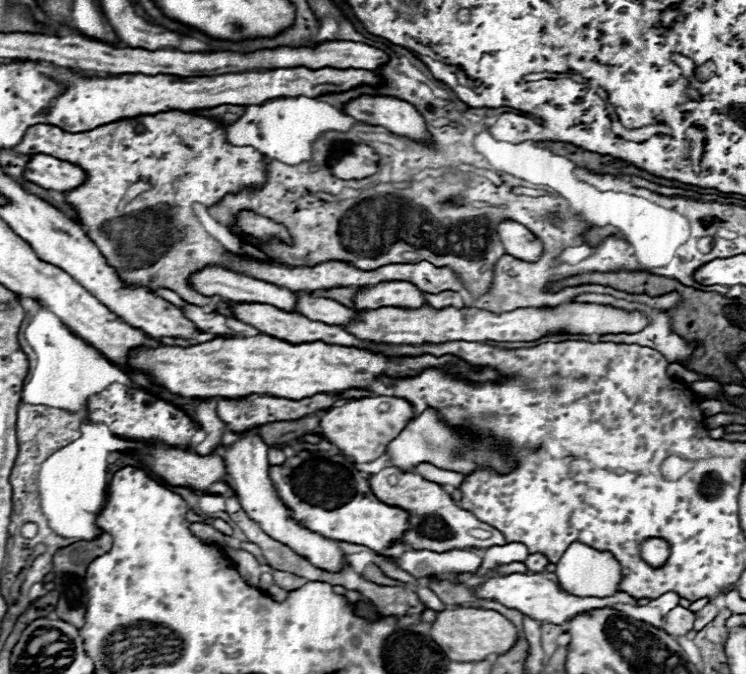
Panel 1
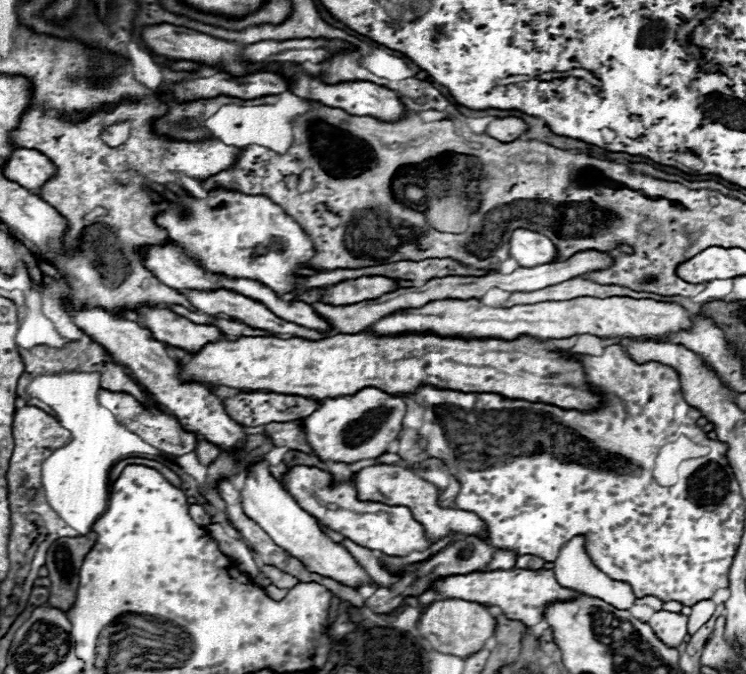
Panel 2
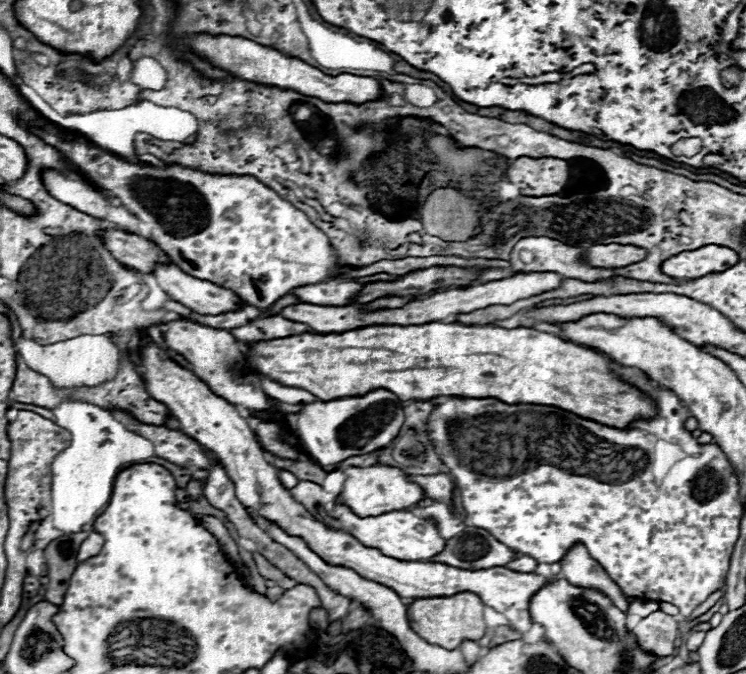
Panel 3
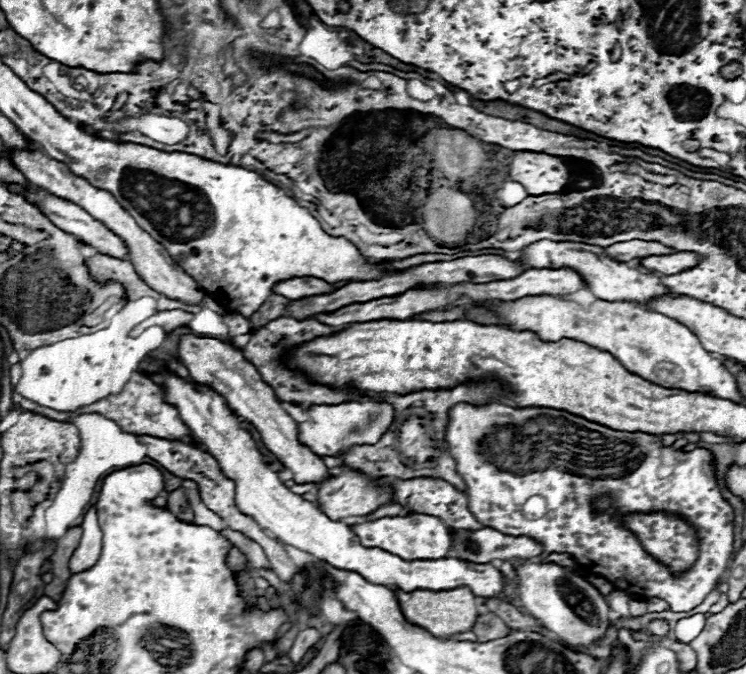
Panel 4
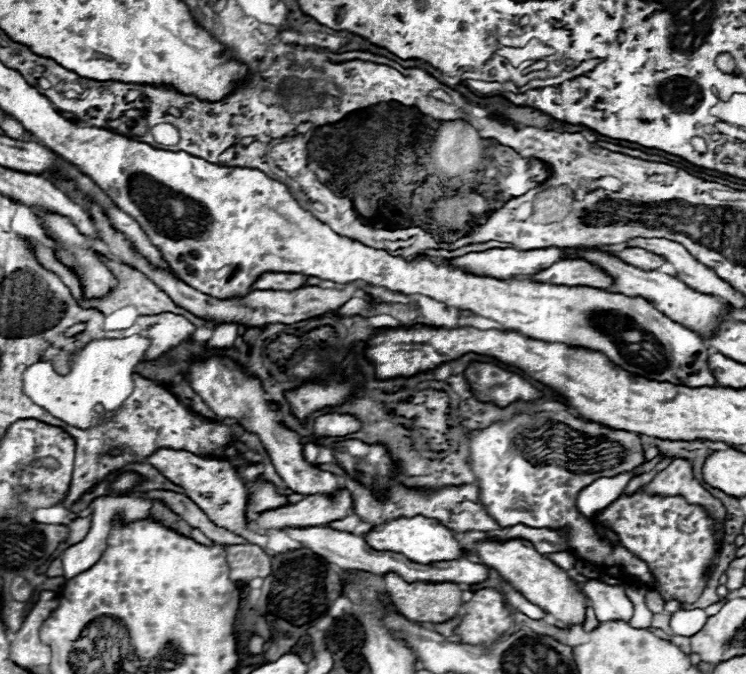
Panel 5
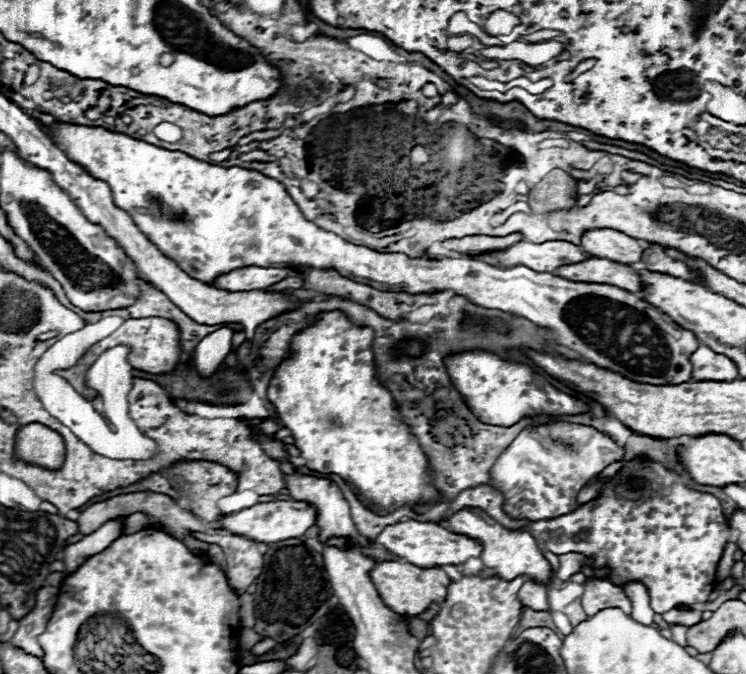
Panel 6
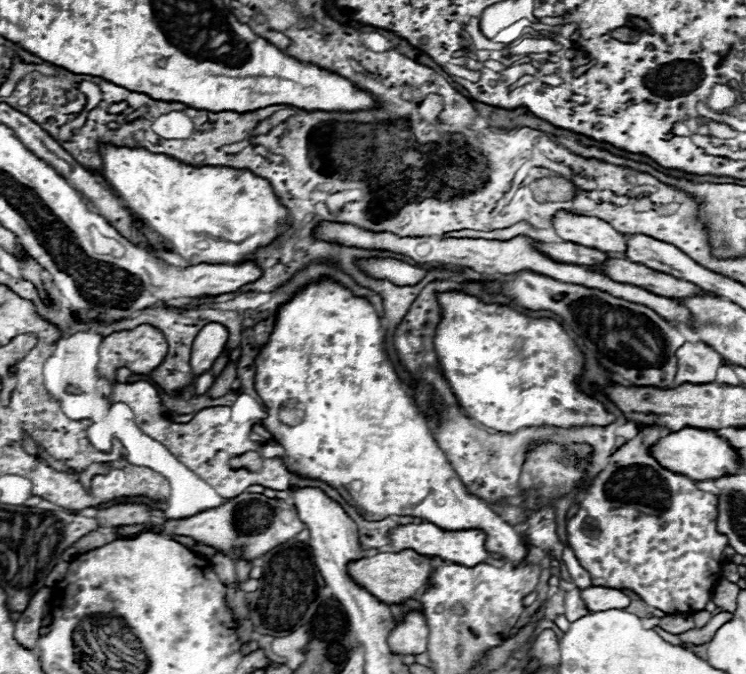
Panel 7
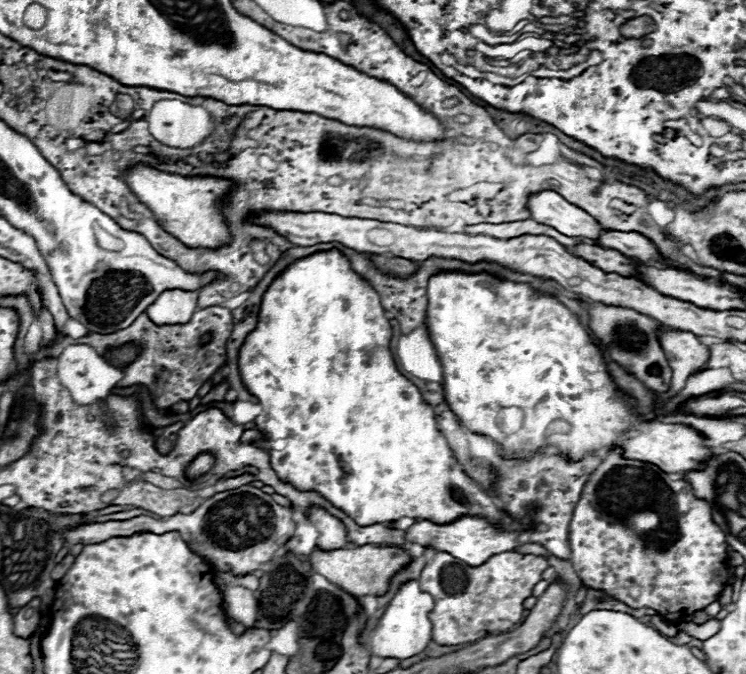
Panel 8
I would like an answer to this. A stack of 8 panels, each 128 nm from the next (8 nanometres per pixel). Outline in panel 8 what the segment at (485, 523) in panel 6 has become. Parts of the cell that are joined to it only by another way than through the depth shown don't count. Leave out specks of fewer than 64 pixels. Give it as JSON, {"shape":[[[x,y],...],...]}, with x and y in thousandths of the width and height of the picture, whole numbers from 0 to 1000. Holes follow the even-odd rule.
{"shape":[[[453,371],[397,386],[365,418],[349,454],[346,484],[322,516],[319,543],[327,573],[351,602],[343,620],[346,638],[357,653],[383,653],[378,680],[365,677],[362,682],[367,700],[399,727],[429,730],[483,780],[528,774],[542,766],[601,777],[625,763],[670,777],[673,763],[662,739],[606,680],[606,668],[587,638],[579,602],[534,552],[523,522],[523,499],[525,484],[509,451],[509,439],[491,415],[469,401],[466,383]]]}

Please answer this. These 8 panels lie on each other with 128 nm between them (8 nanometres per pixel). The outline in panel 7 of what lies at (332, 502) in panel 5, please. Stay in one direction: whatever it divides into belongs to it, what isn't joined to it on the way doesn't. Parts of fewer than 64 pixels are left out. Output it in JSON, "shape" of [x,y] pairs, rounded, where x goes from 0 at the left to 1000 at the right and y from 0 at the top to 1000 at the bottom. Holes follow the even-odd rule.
{"shape":[[[322,733],[303,748],[273,757],[257,769],[249,772],[228,772],[220,774],[223,792],[239,792],[239,795],[255,795],[263,804],[287,810],[290,816],[298,816],[300,822],[308,822],[314,810],[327,810],[327,828],[343,831],[346,825],[357,822],[367,810],[378,807],[386,798],[394,798],[399,789],[410,783],[408,774],[399,772],[397,754],[391,748],[383,748],[373,739],[357,739],[354,733]]]}

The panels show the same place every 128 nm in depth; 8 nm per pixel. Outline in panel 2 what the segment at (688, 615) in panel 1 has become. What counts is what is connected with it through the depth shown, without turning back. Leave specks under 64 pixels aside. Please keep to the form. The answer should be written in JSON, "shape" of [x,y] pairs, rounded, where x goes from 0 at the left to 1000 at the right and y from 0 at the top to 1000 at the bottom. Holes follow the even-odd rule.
{"shape":[[[885,905],[869,920],[871,932],[879,938],[879,944],[893,955],[909,961],[912,953],[922,944],[922,914],[909,908]]]}

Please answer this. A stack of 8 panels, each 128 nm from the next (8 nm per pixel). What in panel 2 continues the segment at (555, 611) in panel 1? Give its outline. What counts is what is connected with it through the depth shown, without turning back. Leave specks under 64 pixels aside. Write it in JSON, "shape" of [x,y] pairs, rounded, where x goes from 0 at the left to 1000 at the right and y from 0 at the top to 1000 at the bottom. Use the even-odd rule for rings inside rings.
{"shape":[[[662,846],[662,849],[633,849],[633,852],[611,852],[601,855],[595,861],[584,861],[579,866],[592,884],[601,887],[617,887],[617,890],[630,890],[641,896],[657,896],[657,899],[670,899],[673,908],[684,920],[697,920],[708,932],[718,929],[721,923],[729,920],[729,905],[735,896],[745,890],[767,890],[775,884],[775,878],[753,872],[740,846]]]}

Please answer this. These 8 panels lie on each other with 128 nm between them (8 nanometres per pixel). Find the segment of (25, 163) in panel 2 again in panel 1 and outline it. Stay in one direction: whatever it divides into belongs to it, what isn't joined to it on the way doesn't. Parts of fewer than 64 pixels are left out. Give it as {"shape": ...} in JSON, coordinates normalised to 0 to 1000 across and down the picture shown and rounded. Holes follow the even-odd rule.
{"shape":[[[46,228],[35,246],[32,264],[62,282],[75,282],[80,288],[94,285],[113,273],[115,255],[94,240],[78,237],[64,228]]]}

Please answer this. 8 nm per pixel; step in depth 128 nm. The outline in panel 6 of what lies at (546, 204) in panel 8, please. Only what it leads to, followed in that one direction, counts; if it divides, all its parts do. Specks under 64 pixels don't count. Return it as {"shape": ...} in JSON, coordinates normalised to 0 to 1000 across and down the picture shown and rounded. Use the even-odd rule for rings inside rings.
{"shape":[[[791,341],[780,350],[780,368],[794,380],[812,380],[831,392],[850,392],[861,386],[861,365],[855,356],[826,341]]]}

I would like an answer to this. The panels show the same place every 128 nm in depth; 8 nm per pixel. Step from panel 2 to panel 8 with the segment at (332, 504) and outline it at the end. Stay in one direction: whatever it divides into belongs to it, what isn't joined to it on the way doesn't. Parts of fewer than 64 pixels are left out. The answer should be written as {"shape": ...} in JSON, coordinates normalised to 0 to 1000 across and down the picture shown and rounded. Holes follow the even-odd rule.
{"shape":[[[619,766],[603,777],[582,777],[576,772],[563,772],[555,780],[544,786],[544,804],[550,807],[563,807],[563,810],[579,810],[582,816],[592,816],[606,822],[609,828],[630,837],[630,840],[643,840],[649,837],[657,825],[681,819],[692,810],[692,798],[700,786],[665,786],[657,774],[649,769],[633,769],[633,766]]]}

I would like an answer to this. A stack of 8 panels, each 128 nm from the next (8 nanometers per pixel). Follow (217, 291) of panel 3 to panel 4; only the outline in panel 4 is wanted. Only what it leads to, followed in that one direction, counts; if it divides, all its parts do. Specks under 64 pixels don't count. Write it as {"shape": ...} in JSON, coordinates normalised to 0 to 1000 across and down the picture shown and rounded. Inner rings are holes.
{"shape":[[[29,223],[29,226],[19,226],[16,228],[16,240],[21,243],[21,249],[38,264],[40,273],[83,294],[83,297],[94,297],[99,303],[105,303],[110,312],[115,312],[121,320],[126,320],[129,326],[137,326],[137,332],[142,332],[155,350],[161,350],[172,371],[174,371],[174,389],[180,392],[182,404],[196,415],[196,421],[201,427],[206,427],[209,433],[217,433],[220,439],[228,439],[228,445],[249,445],[252,451],[265,451],[276,442],[276,433],[263,421],[263,415],[257,409],[252,409],[231,383],[228,377],[217,368],[217,362],[212,362],[198,344],[193,344],[182,326],[153,297],[153,291],[147,285],[137,285],[131,279],[126,279],[115,264],[102,261],[99,255],[94,255],[94,249],[88,249],[88,243],[62,231],[56,223]]]}

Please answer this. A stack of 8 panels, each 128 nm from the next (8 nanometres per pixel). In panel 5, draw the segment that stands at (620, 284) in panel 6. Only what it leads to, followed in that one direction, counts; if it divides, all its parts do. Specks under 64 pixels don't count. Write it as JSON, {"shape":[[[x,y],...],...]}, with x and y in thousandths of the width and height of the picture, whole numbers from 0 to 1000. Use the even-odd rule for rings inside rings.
{"shape":[[[751,386],[737,398],[708,409],[710,415],[737,418],[748,424],[791,424],[791,427],[818,427],[820,412],[810,407],[804,398],[788,392],[786,386]]]}

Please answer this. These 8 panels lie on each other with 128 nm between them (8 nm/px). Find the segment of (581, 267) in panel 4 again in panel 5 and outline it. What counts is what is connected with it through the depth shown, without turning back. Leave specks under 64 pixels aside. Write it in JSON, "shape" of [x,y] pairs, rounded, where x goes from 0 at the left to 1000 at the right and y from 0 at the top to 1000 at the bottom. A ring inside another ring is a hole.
{"shape":[[[791,368],[788,374],[772,374],[772,377],[767,377],[767,371],[761,371],[759,380],[780,380],[780,386],[791,386],[791,392],[802,392],[802,398],[812,398],[812,404],[818,404],[818,409],[823,415],[818,433],[834,433],[834,436],[850,439],[850,442],[861,439],[866,448],[877,451],[877,457],[882,457],[885,463],[893,463],[893,469],[898,469],[901,475],[909,475],[914,484],[941,496],[941,501],[949,501],[960,490],[962,478],[968,472],[976,472],[976,466],[968,463],[971,451],[960,439],[938,436],[903,409],[887,407],[882,401],[871,401],[871,404],[858,401],[858,398],[845,395],[836,386],[820,380],[810,371],[802,371],[802,368]]]}

